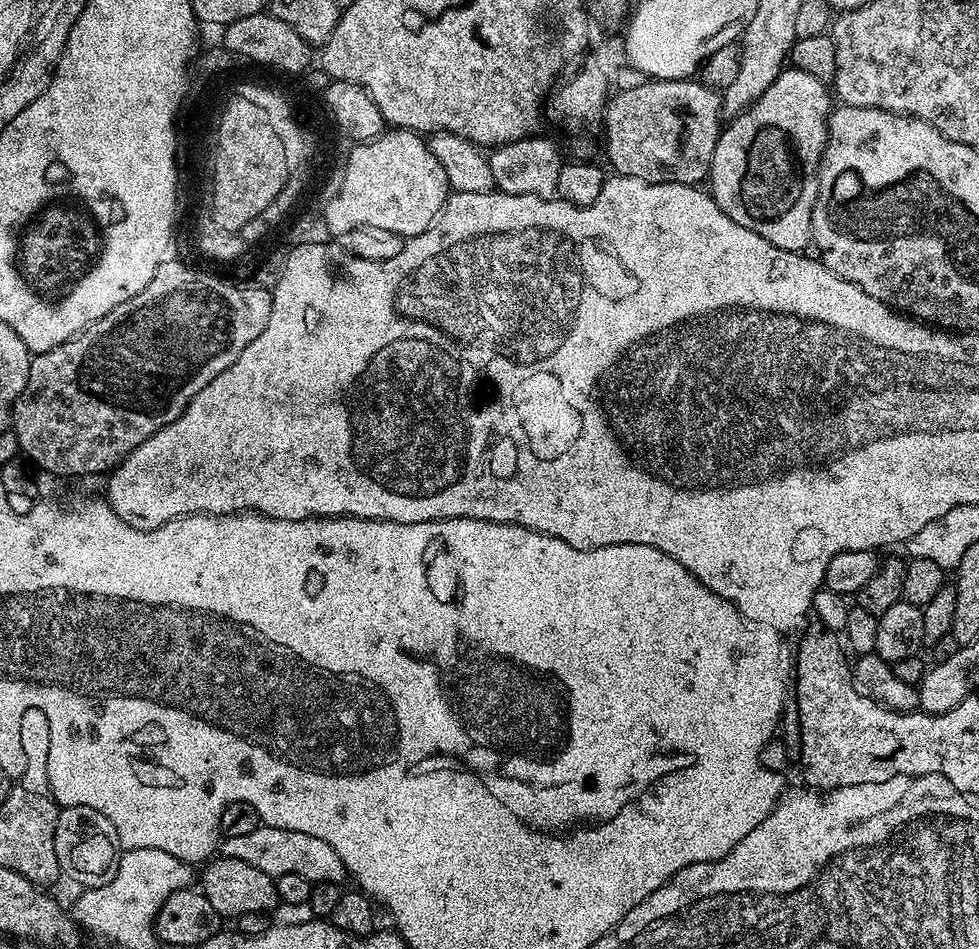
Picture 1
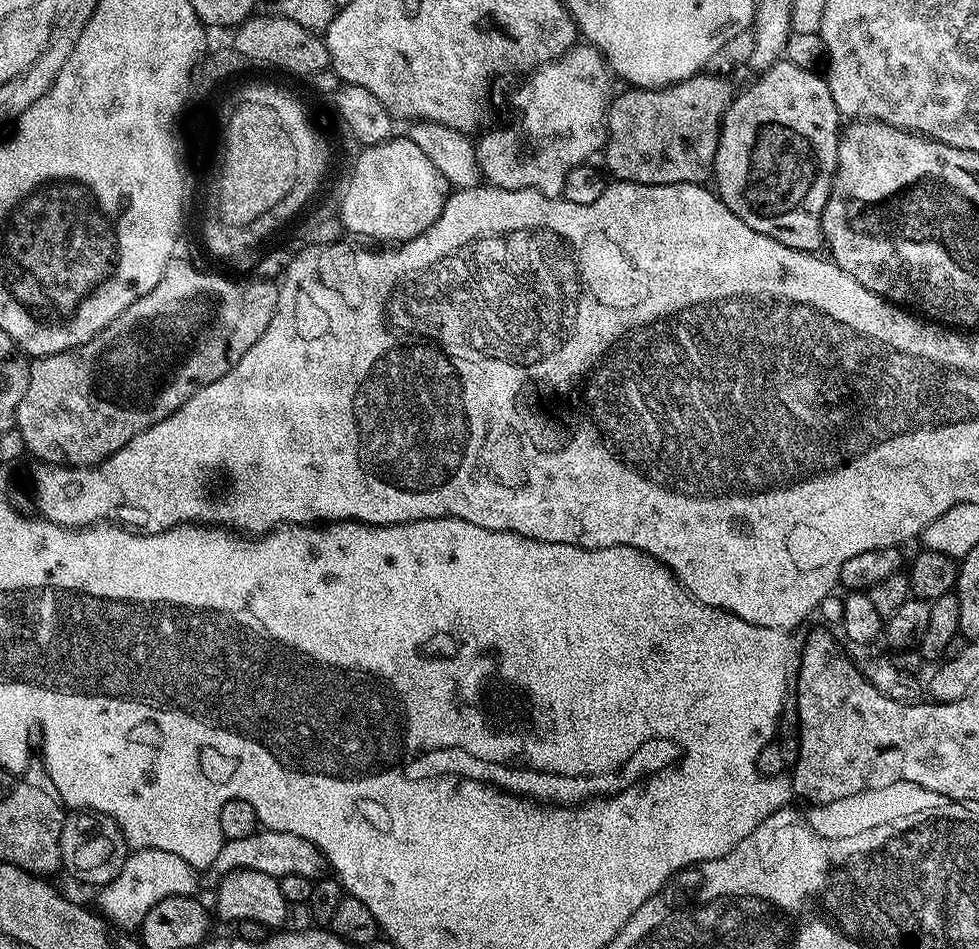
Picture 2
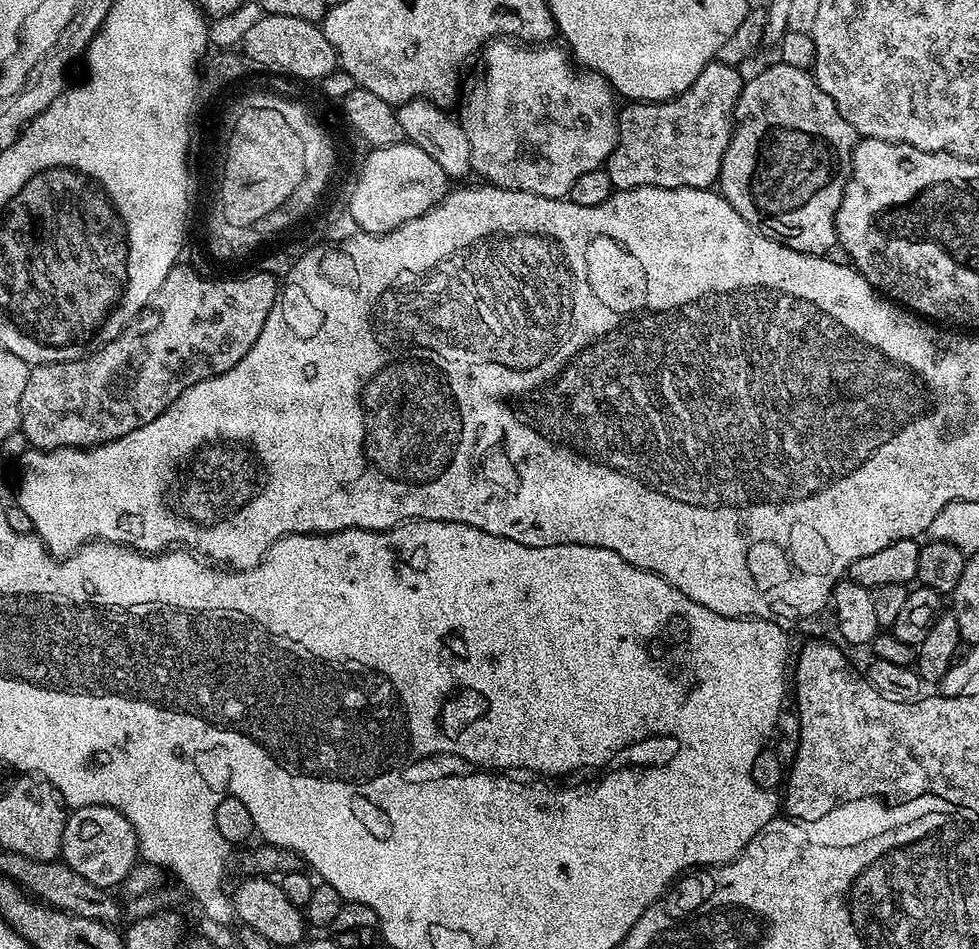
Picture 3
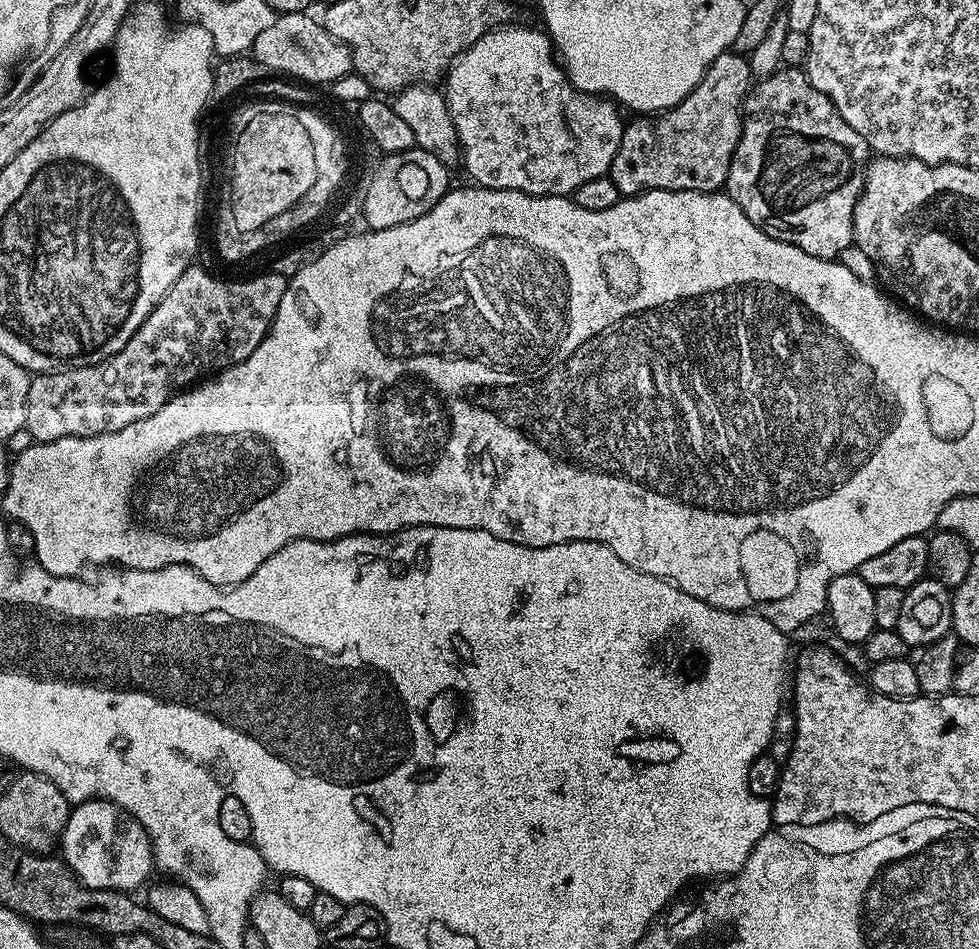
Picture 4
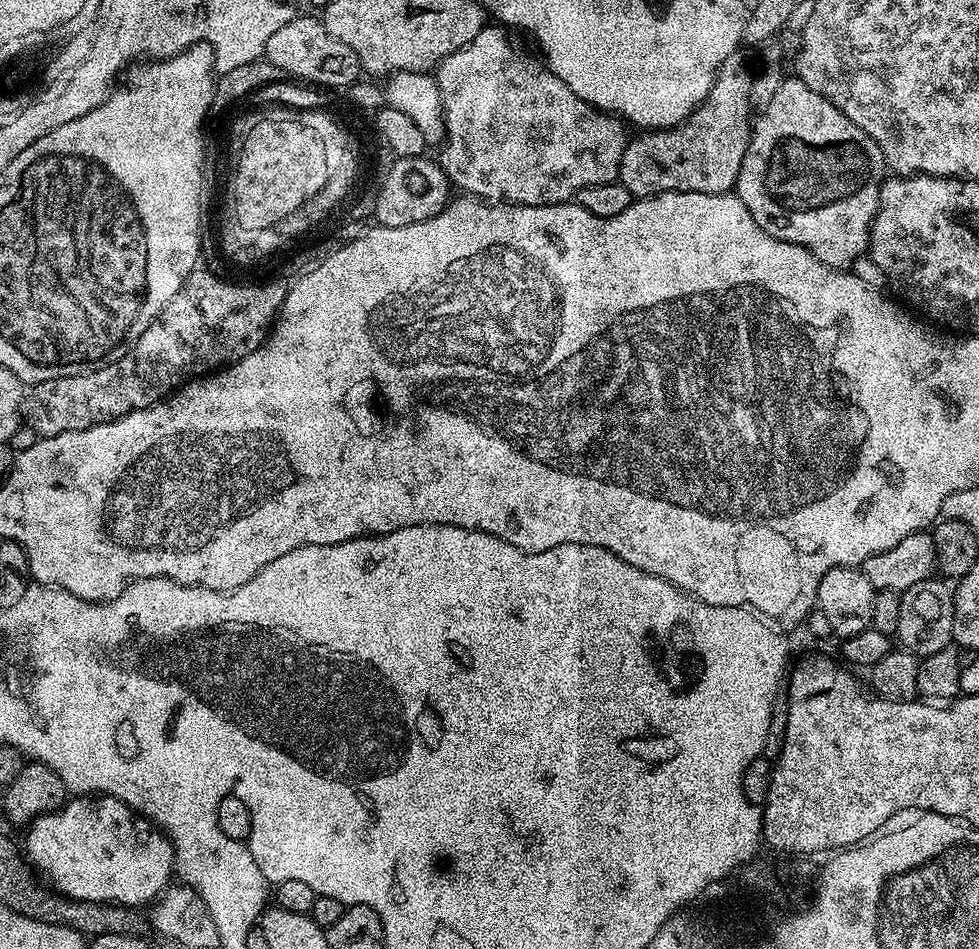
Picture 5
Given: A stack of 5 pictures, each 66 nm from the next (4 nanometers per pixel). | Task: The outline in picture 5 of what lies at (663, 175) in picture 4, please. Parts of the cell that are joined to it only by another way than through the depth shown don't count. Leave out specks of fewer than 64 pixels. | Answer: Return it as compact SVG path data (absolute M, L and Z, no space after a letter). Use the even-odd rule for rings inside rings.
M738 50L734 54L730 54L730 58L726 58L726 62L720 64L720 68L716 71L716 81L712 84L712 89L707 98L690 113L681 124L676 124L672 128L657 128L655 130L644 130L627 141L622 154L622 162L620 163L619 183L626 186L626 190L630 190L633 198L647 198L657 192L697 192L698 194L714 194L715 196L723 196L731 193L736 186L738 178L738 170L742 170L742 158L746 158L746 150L748 149L748 140L752 136L752 124L750 121L754 116L754 109L750 102L750 90L752 89L753 69L748 69L748 64L744 61L743 51Z

